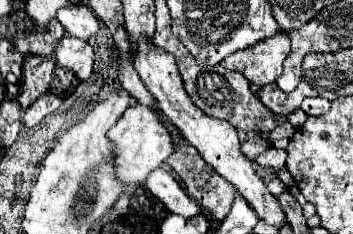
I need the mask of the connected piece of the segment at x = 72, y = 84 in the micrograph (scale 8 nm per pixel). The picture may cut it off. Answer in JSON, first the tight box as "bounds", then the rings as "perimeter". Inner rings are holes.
{"bounds":[51,66,79,98],"perimeter":[[[55,66],[55,76],[53,76],[53,84],[51,84],[51,92],[59,98],[67,98],[73,94],[73,90],[79,86],[79,78],[65,70],[65,68],[59,68]]]}

